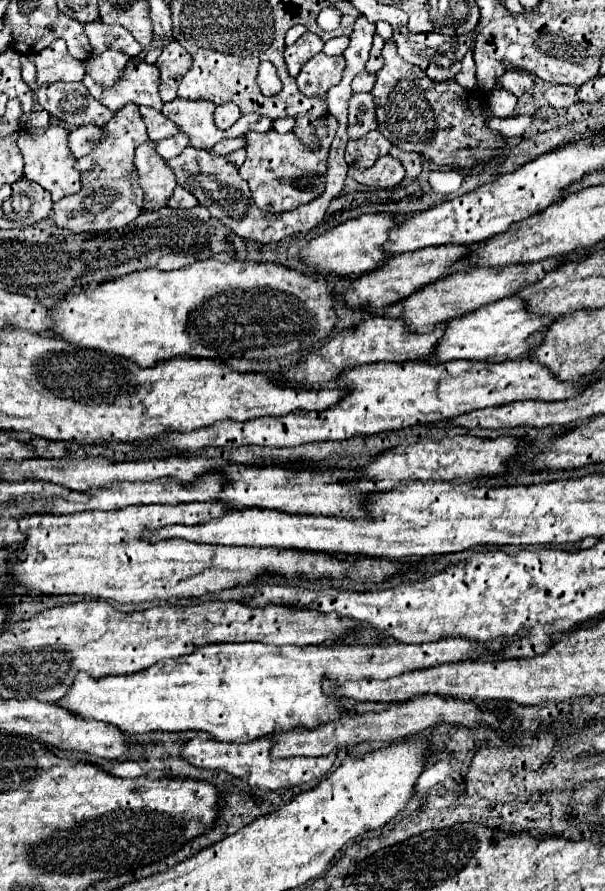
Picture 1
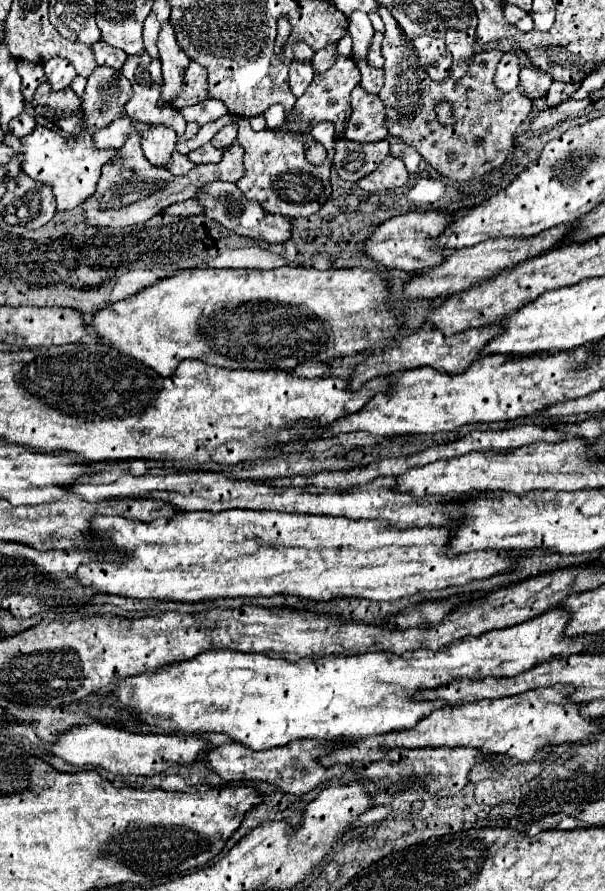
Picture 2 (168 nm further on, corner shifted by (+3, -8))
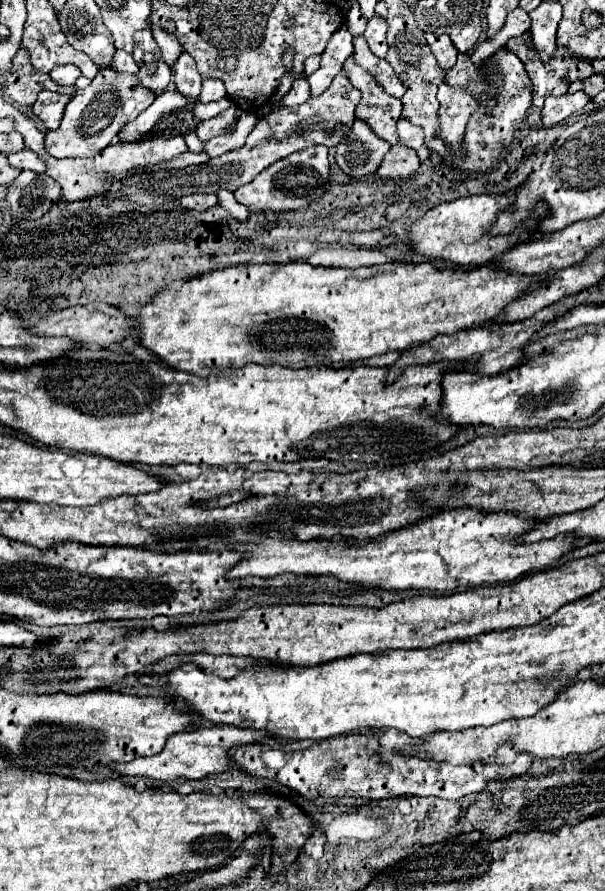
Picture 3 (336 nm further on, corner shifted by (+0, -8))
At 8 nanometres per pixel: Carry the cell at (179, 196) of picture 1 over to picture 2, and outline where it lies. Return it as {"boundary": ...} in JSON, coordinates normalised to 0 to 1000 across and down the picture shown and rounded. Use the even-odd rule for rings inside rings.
{"boundary":[[[306,224],[279,231],[273,238],[283,242],[316,242],[316,240],[336,240],[336,233],[326,229],[326,224]]]}

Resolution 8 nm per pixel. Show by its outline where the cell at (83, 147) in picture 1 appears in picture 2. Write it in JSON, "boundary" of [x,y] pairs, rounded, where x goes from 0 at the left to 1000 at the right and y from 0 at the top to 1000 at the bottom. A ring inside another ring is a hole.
{"boundary":[[[207,130],[207,132],[197,132],[190,135],[187,139],[180,139],[177,144],[167,144],[160,148],[154,148],[154,164],[160,168],[193,168],[197,164],[203,164],[203,157],[223,148],[220,139],[217,139],[217,132]]]}

